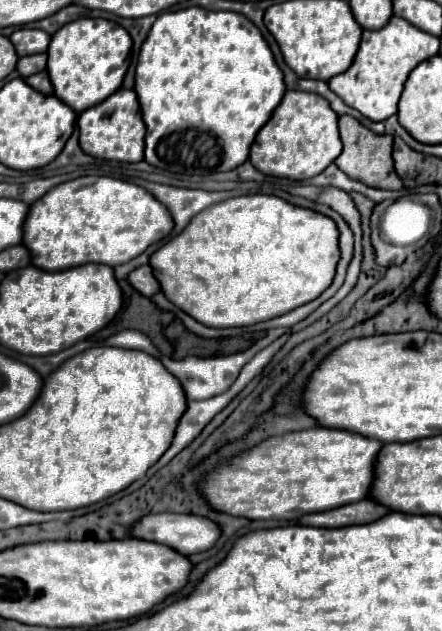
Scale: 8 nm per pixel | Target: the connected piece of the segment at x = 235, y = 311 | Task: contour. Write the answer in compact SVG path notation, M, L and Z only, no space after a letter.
M239 196L213 204L205 212L193 216L183 232L151 254L149 264L153 266L153 274L165 298L197 322L213 328L251 326L311 302L331 284L339 262L337 238L339 232L335 222L323 214L297 208L275 196Z

